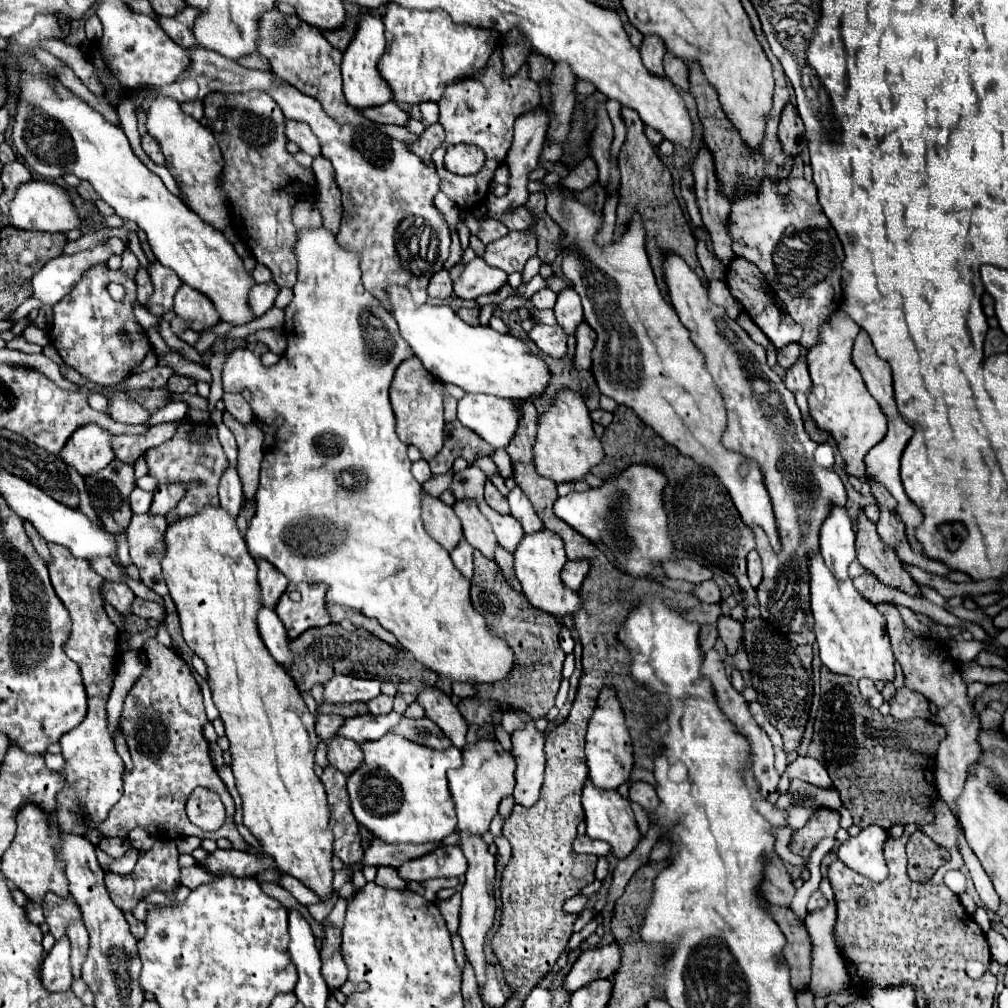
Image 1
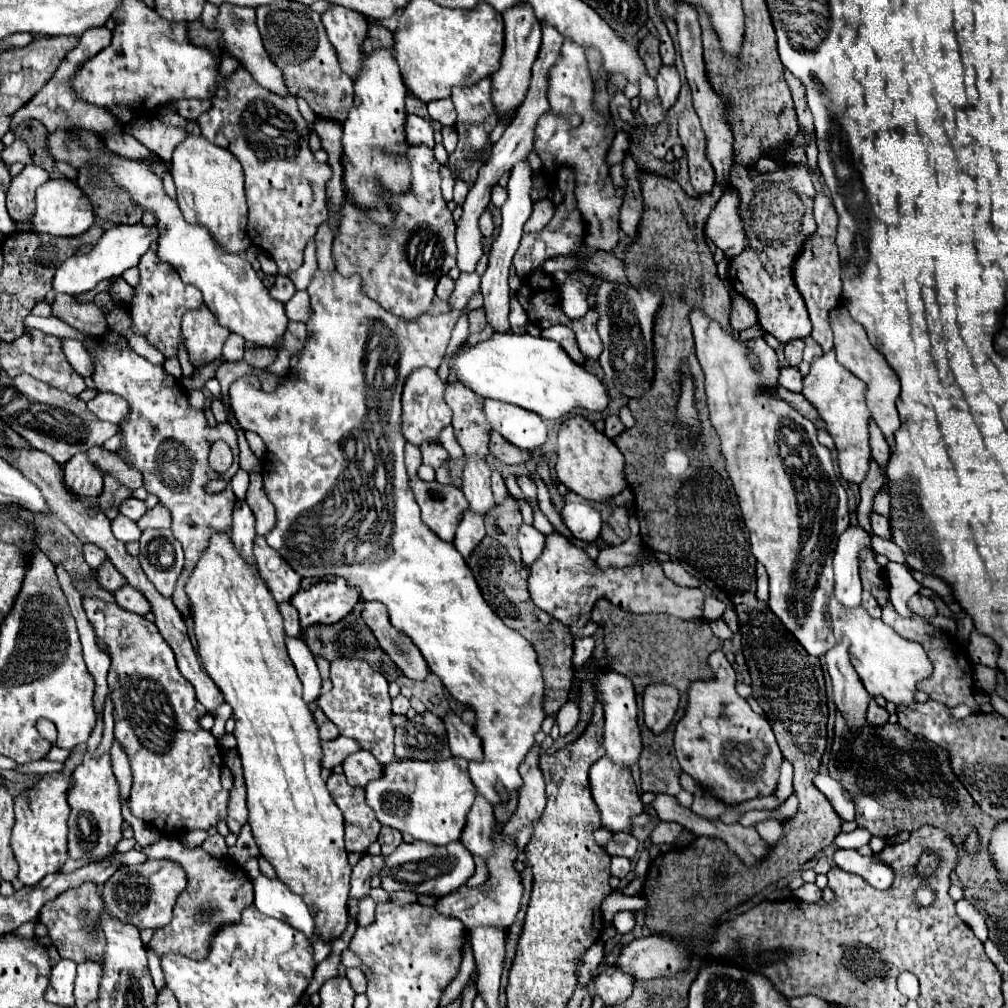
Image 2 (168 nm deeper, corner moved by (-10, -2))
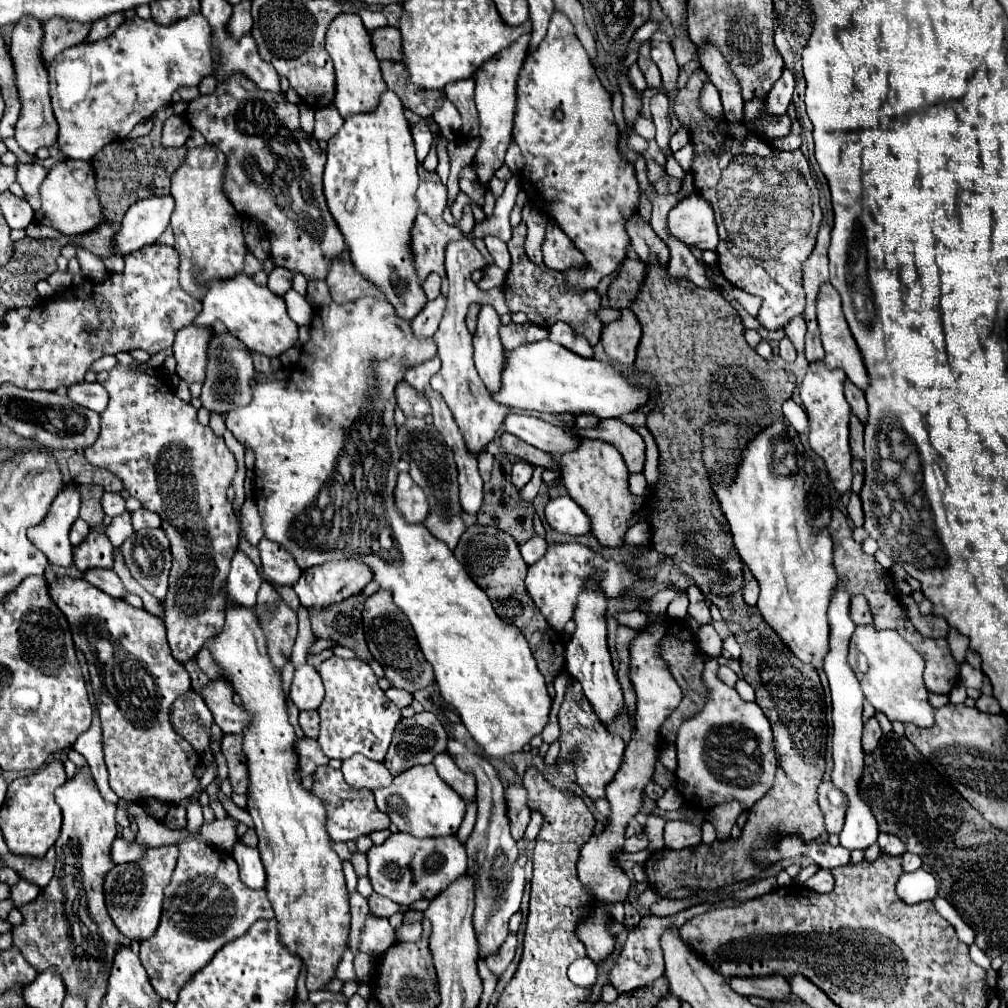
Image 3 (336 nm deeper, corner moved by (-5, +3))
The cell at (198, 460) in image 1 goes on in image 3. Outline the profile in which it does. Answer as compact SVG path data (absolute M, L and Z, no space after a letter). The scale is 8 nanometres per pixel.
M117 363L111 371L99 373L97 383L109 391L109 405L107 411L101 413L101 435L95 445L85 449L85 457L93 465L115 473L125 483L125 489L131 493L131 497L139 499L145 509L159 513L163 519L161 527L171 541L173 553L169 591L163 599L167 641L173 657L185 665L197 655L197 651L203 647L203 641L219 633L225 623L223 597L219 593L225 585L231 553L237 549L239 539L239 525L225 491L237 473L237 463L223 437L217 437L209 427L203 427L197 421L195 407L187 401L181 401L177 393L165 387L157 377L141 371L141 363Z

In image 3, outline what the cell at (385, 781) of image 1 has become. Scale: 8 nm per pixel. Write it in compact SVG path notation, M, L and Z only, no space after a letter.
M415 765L397 777L393 777L391 785L385 789L375 789L377 807L389 815L389 819L403 833L411 833L415 837L445 837L455 835L463 817L465 803L459 793L449 787L437 773L435 765Z

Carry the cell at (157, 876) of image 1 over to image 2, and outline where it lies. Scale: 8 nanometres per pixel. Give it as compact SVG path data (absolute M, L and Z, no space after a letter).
M146 860L136 866L122 866L114 872L102 888L104 910L108 916L142 928L162 928L172 920L172 908L180 890L186 888L186 874L176 862L168 860Z

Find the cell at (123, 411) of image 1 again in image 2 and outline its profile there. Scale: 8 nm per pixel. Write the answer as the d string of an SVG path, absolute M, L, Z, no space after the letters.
M100 392L96 394L92 400L86 402L88 410L92 410L100 420L108 420L112 424L124 420L126 412L128 412L128 404L124 398L116 396L116 394L108 394L108 392Z

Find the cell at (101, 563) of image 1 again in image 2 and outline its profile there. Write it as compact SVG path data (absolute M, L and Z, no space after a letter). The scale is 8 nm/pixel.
M84 544L84 560L92 570L96 570L104 560L108 560L108 556L96 544Z

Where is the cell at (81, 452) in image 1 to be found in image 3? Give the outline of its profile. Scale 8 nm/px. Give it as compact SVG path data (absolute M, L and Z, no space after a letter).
M65 485L51 503L47 521L43 521L43 525L37 525L37 529L31 529L29 533L29 537L35 541L35 547L39 547L53 565L69 567L73 563L69 531L79 517L79 505L81 493L77 485Z

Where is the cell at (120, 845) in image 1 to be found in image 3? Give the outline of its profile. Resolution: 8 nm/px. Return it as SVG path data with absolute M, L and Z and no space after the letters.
M201 805L187 807L187 839L179 841L177 867L171 883L165 887L165 901L161 923L153 937L141 943L141 963L149 975L155 993L169 1003L177 1003L179 989L191 979L199 967L207 965L211 957L227 941L243 935L257 919L271 919L273 907L265 893L255 893L239 879L239 869L231 853L207 845L199 837L203 825Z

